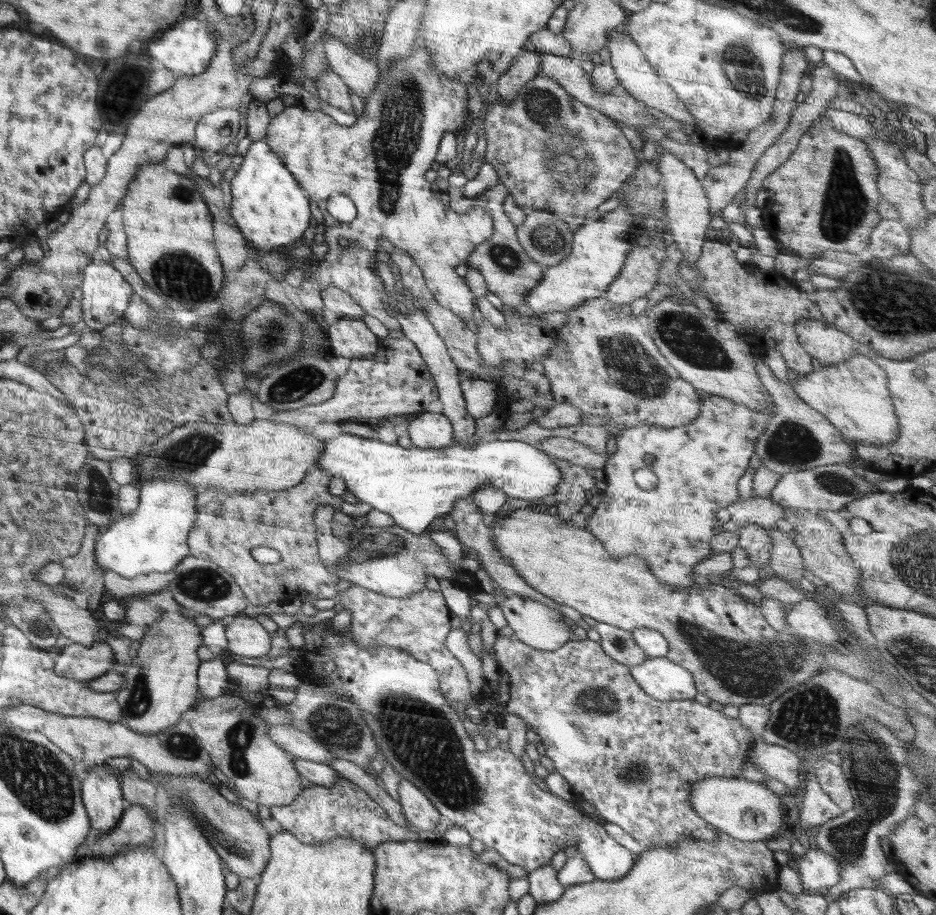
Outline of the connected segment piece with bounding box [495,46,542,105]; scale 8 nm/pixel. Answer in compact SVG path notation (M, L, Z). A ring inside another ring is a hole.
M527 46L526 50L511 63L504 74L495 82L499 102L510 105L518 96L519 90L539 75L540 54L542 52Z

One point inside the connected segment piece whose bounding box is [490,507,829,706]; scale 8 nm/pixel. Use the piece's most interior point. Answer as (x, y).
(735, 657)

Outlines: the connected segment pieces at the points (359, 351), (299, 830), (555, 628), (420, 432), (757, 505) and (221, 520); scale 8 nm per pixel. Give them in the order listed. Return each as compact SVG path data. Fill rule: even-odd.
M356 317L339 318L328 327L327 333L335 356L349 359L372 358L380 339Z
M343 776L333 785L306 785L286 806L271 807L272 817L302 844L325 844L339 836L353 838L366 848L375 849L383 842L416 840L418 830L410 825L398 826L368 793Z
M509 594L501 599L499 608L502 610L507 625L514 630L514 636L532 648L545 651L555 651L569 641L571 628L560 611L552 610L536 600L528 600L522 596Z
M426 412L412 420L405 428L414 447L438 449L449 446L453 440L450 420L442 413Z
M752 492L748 501L734 502L726 507L730 512L730 519L736 521L738 530L748 525L758 525L766 530L776 527L778 520L784 519L782 506L774 503L771 498L758 497Z
M316 467L306 473L302 482L290 489L244 491L230 496L224 495L222 491L208 489L198 494L196 522L187 537L190 555L211 560L231 574L242 590L245 603L289 603L298 598L302 590L322 600L338 598L337 585L340 580L324 566L319 557L315 510L322 504L334 508L332 535L336 538L345 541L357 529L354 526L356 518L342 513L343 498L332 496L327 491L333 478ZM258 546L278 550L281 561L275 564L257 562L250 552Z

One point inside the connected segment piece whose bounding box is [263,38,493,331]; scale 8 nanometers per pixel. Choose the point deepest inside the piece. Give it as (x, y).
(407, 112)

